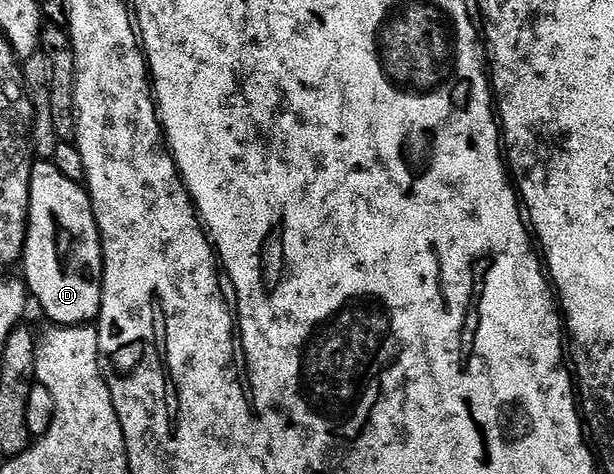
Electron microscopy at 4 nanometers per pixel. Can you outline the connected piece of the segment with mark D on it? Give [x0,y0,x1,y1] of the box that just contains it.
[22,162,104,326]

